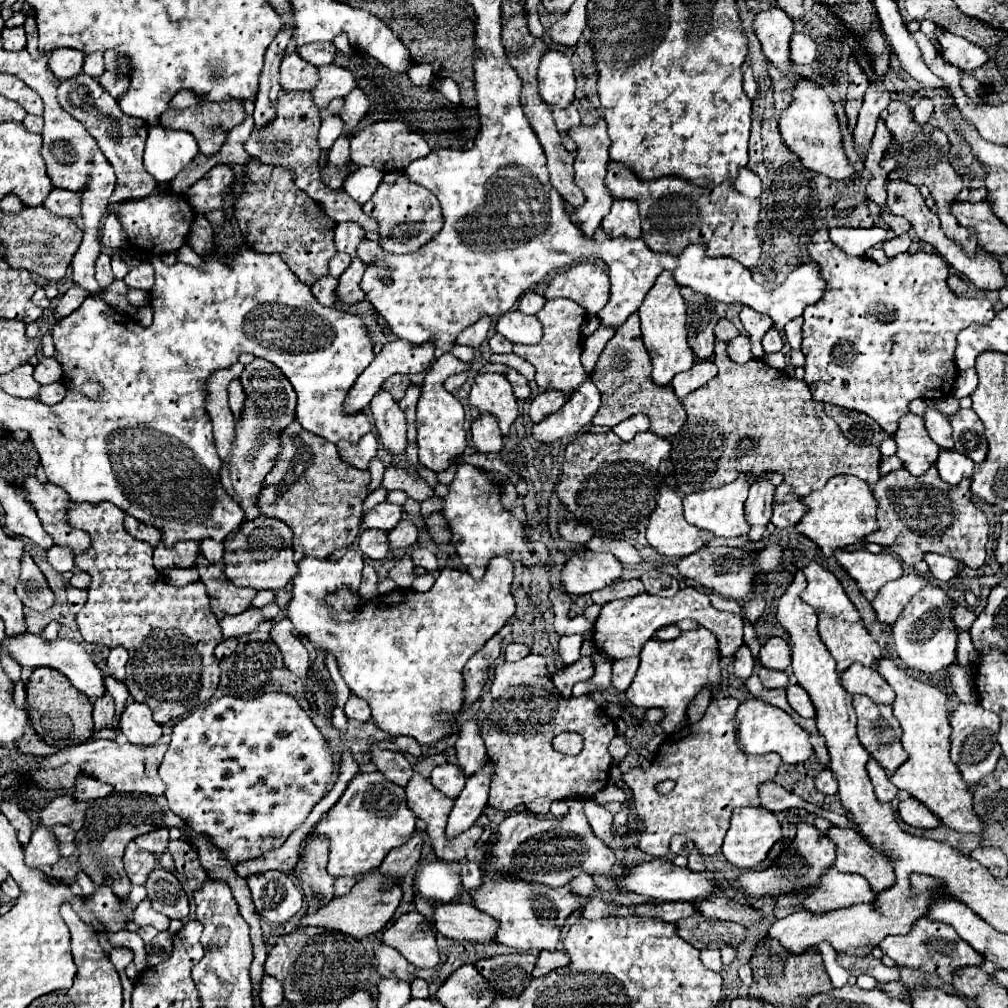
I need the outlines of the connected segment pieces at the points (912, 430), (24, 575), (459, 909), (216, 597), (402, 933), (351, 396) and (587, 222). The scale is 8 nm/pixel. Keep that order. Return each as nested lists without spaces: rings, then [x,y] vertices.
[[[908,413],[900,419],[900,427],[894,433],[894,439],[898,443],[896,455],[902,459],[904,467],[916,477],[926,473],[940,455],[940,447],[936,447],[936,443],[928,439],[924,419],[914,413]]]
[[[28,553],[22,555],[22,569],[16,585],[16,595],[32,611],[46,611],[54,603],[54,593],[50,591],[42,571]]]
[[[440,903],[432,907],[432,923],[438,933],[460,941],[492,941],[498,921],[468,903]]]
[[[198,557],[196,569],[200,571],[200,581],[206,585],[210,595],[210,607],[216,619],[224,619],[224,615],[236,615],[250,607],[252,597],[258,593],[250,587],[236,587],[226,577],[222,567],[212,565],[208,559]]]
[[[416,911],[404,913],[394,921],[394,925],[384,931],[384,943],[394,947],[408,963],[420,969],[436,967],[440,961],[436,933],[430,921]]]
[[[398,339],[394,343],[388,343],[382,347],[382,351],[376,355],[376,359],[370,363],[368,369],[362,371],[362,375],[356,379],[356,383],[352,385],[352,391],[348,393],[348,399],[344,401],[344,411],[348,411],[348,415],[356,415],[356,411],[364,411],[368,407],[368,403],[372,401],[372,397],[378,393],[380,385],[394,373],[422,373],[430,367],[430,363],[434,361],[434,347],[432,343],[424,343],[422,347],[412,347],[408,341]]]
[[[598,121],[592,127],[576,127],[570,129],[568,135],[576,141],[578,145],[578,155],[574,161],[574,181],[576,185],[584,191],[584,205],[574,207],[572,213],[572,221],[578,223],[578,229],[584,233],[584,237],[592,237],[594,231],[600,227],[600,221],[608,215],[610,207],[612,207],[612,195],[608,193],[608,189],[604,187],[604,177],[606,177],[606,167],[610,161],[610,143],[608,143],[608,133],[606,133],[606,121]]]

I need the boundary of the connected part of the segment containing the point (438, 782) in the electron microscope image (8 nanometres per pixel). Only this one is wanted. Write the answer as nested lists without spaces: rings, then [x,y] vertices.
[[[446,763],[446,765],[434,767],[432,785],[438,791],[442,791],[446,797],[456,799],[460,795],[460,791],[464,789],[464,785],[466,785],[466,777],[464,777],[464,771],[460,771],[460,767]]]

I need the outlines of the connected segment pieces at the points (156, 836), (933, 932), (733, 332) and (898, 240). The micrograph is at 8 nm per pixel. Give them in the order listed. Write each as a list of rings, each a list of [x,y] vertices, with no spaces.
[[[156,829],[156,831],[150,831],[146,835],[140,835],[134,839],[138,847],[150,851],[150,853],[164,853],[166,847],[168,847],[168,829]]]
[[[920,919],[908,935],[888,935],[886,939],[882,939],[880,947],[886,955],[890,955],[896,961],[896,965],[922,969],[924,973],[936,973],[946,983],[952,983],[954,973],[958,969],[984,963],[984,957],[976,949],[972,949],[966,941],[962,941],[960,935],[954,931],[954,927],[930,919]]]
[[[720,319],[720,321],[716,323],[716,327],[714,327],[714,333],[716,333],[718,339],[728,341],[728,339],[732,339],[732,337],[738,335],[738,329],[736,329],[728,319]]]
[[[900,235],[900,237],[890,237],[888,241],[884,241],[882,249],[886,251],[888,257],[896,257],[898,253],[906,253],[910,247],[910,237],[908,235]]]

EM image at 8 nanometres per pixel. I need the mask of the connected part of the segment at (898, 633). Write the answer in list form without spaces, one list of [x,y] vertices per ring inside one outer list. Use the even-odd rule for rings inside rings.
[[[932,583],[916,593],[904,607],[900,619],[896,619],[896,623],[892,625],[892,639],[898,657],[908,669],[932,675],[956,661],[956,629],[950,619],[950,611],[952,607],[948,605],[946,591]]]

